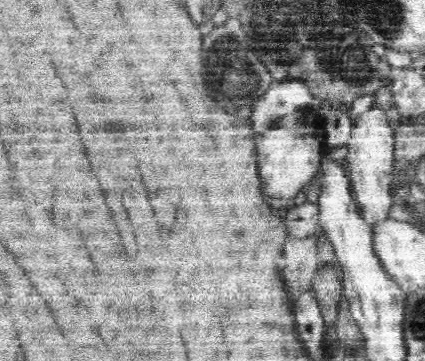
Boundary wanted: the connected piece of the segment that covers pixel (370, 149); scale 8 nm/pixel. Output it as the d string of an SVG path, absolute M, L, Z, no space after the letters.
M371 106L356 119L352 135L346 144L349 152L346 155L345 163L347 169L350 168L349 187L357 211L361 218L373 229L381 222L386 222L391 218L390 211L394 205L394 194L392 181L395 171L395 147L394 129L390 126L385 116L385 111L377 106Z

